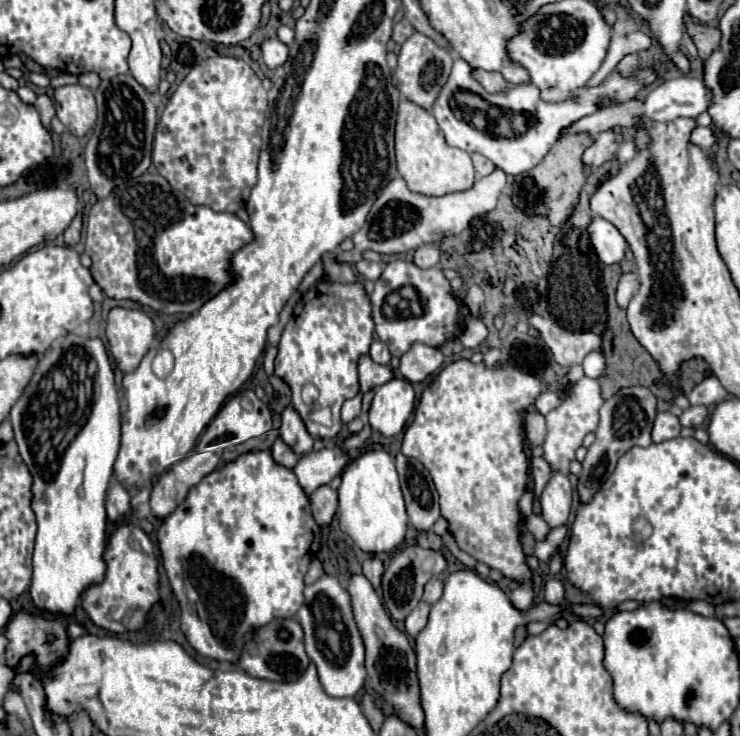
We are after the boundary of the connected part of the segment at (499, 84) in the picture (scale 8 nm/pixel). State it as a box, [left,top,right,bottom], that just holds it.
[472,69,516,93]

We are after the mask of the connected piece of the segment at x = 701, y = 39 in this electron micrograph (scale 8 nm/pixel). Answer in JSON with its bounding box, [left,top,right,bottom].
[684,13,720,59]

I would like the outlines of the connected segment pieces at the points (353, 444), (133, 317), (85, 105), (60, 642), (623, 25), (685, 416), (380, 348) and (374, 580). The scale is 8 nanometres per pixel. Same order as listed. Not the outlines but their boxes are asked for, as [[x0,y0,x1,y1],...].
[[292,427,370,495],[106,307,154,373],[54,85,96,137],[6,613,70,673],[586,15,652,85],[680,407,708,429],[368,339,390,365],[362,557,384,589]]

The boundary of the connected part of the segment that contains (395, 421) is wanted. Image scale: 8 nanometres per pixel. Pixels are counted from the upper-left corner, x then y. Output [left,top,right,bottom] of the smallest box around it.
[368,377,414,437]

